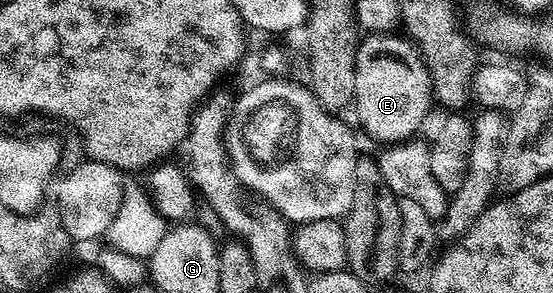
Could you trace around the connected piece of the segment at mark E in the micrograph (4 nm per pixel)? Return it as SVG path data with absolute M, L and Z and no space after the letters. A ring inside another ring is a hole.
M394 33L367 34L359 42L356 53L352 111L358 114L357 126L362 126L381 145L413 140L432 114L430 103L434 99L434 86L430 83L430 71L415 44L396 36Z

